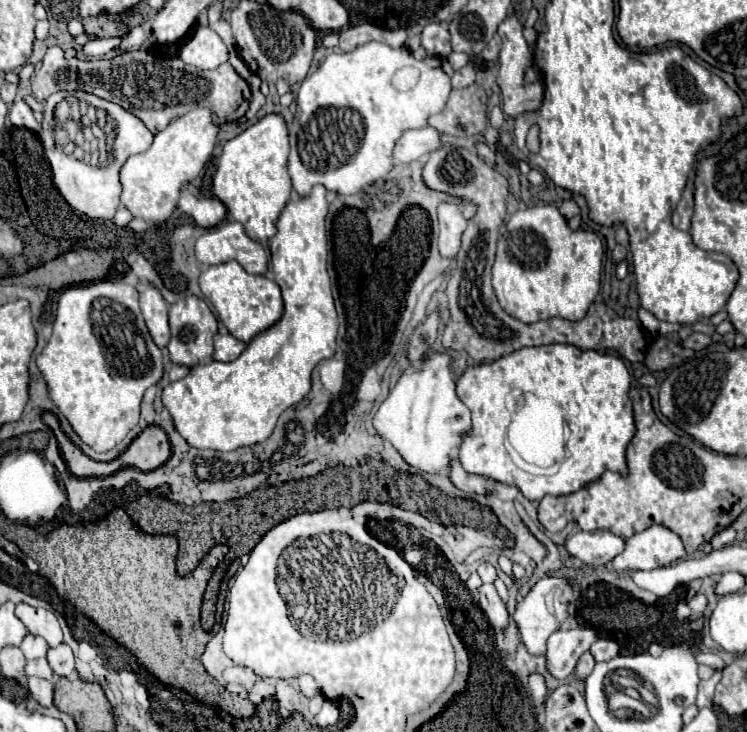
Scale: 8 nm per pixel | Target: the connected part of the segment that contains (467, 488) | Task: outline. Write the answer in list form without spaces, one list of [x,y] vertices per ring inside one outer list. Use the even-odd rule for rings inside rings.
[[[451,460],[451,466],[449,466],[449,478],[451,482],[463,490],[463,492],[469,492],[469,494],[479,494],[479,496],[487,496],[489,494],[489,482],[481,476],[473,476],[469,472],[463,470],[463,466],[459,464],[459,460]]]

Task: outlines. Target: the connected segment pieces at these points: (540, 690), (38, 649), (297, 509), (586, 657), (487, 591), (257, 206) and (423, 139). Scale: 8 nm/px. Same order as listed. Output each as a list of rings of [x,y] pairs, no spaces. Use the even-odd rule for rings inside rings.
[[[531,674],[531,676],[529,676],[529,688],[531,688],[533,700],[541,706],[543,700],[545,700],[545,682],[543,682],[543,676]]]
[[[29,632],[25,634],[25,638],[23,638],[23,642],[21,642],[19,648],[21,648],[21,652],[25,654],[27,660],[43,658],[47,654],[47,650],[49,650],[47,642],[41,636],[35,636],[35,634],[29,634]]]
[[[342,465],[335,468],[327,468],[325,472],[305,478],[305,480],[293,480],[283,486],[267,486],[267,488],[257,488],[245,498],[239,500],[229,500],[229,502],[203,502],[195,506],[183,506],[183,504],[173,504],[165,498],[159,496],[141,496],[139,500],[127,504],[127,514],[131,520],[147,534],[173,534],[179,540],[179,556],[177,556],[177,574],[185,576],[191,574],[201,558],[215,546],[215,544],[227,544],[229,552],[225,560],[215,568],[201,607],[201,626],[205,632],[209,632],[215,624],[215,613],[217,604],[217,592],[221,578],[225,576],[229,564],[235,558],[241,558],[243,554],[249,554],[255,544],[275,526],[281,524],[283,520],[303,514],[303,512],[319,512],[319,510],[333,510],[341,506],[355,506],[355,502],[361,500],[354,499],[373,499],[367,496],[366,480],[364,480],[361,466],[349,468]],[[354,484],[354,489],[353,489]],[[357,484],[364,485],[363,487]]]
[[[585,652],[585,654],[579,658],[579,662],[577,662],[575,678],[577,678],[577,680],[585,680],[585,678],[591,674],[591,668],[593,668],[593,666],[595,666],[593,656],[591,656],[589,652]]]
[[[483,584],[477,592],[479,604],[487,616],[487,622],[493,630],[505,630],[509,626],[509,614],[505,604],[501,602],[493,584]]]
[[[267,114],[267,116],[261,118],[257,124],[253,124],[251,128],[247,128],[245,132],[241,132],[239,136],[235,136],[233,140],[229,140],[229,142],[223,146],[223,152],[221,152],[219,160],[217,160],[217,170],[215,170],[215,174],[213,174],[213,194],[215,194],[215,198],[219,198],[219,200],[227,206],[227,212],[233,216],[233,220],[237,220],[239,224],[243,224],[245,234],[247,234],[251,240],[255,240],[255,242],[267,242],[271,236],[275,236],[275,220],[279,218],[281,210],[285,208],[285,204],[287,204],[289,198],[291,198],[291,188],[293,188],[293,186],[291,186],[291,176],[289,176],[289,172],[287,172],[287,156],[289,156],[289,138],[287,138],[285,120],[283,120],[279,114]]]
[[[421,128],[421,130],[407,130],[397,140],[393,156],[395,160],[409,164],[419,160],[423,154],[435,150],[439,146],[439,132],[435,128]]]

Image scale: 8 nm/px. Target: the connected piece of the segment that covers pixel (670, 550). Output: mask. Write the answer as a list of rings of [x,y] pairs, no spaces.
[[[659,524],[633,534],[625,542],[625,550],[613,560],[617,572],[651,570],[687,558],[679,536]]]

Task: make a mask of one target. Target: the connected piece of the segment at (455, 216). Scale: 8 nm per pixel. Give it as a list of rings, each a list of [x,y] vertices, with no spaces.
[[[445,202],[439,206],[439,252],[445,258],[457,256],[461,248],[461,234],[467,220],[461,216],[459,204]]]

